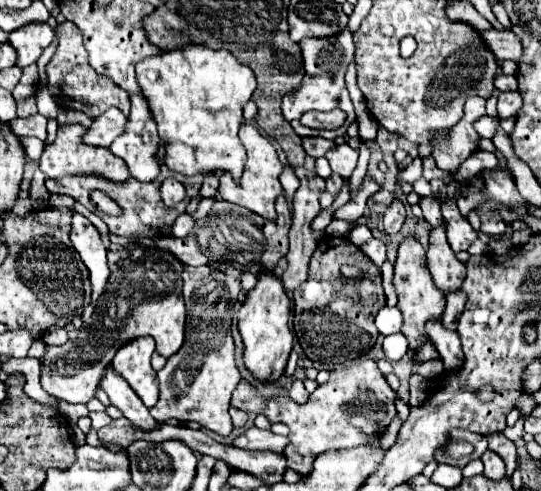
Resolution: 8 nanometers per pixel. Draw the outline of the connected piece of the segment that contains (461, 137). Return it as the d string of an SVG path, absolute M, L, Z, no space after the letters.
M470 97L464 105L462 123L458 123L458 127L452 127L448 135L438 135L438 139L432 145L432 157L440 169L444 169L446 173L456 173L460 163L464 163L466 157L480 149L478 141L482 137L474 129L474 121L478 121L480 117L482 101L478 97Z

